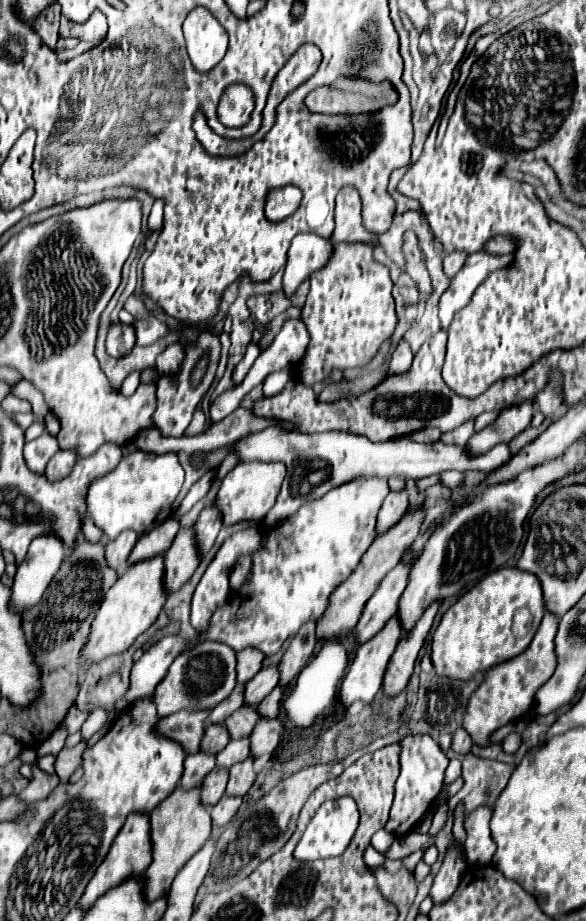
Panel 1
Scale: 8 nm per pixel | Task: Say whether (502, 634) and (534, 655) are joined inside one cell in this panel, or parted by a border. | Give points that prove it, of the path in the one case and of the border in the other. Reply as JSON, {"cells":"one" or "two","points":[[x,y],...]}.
{"cells":"two","points":[[498,665],[521,655],[528,648],[528,645],[532,643],[532,639],[534,639],[534,635],[536,635],[536,631],[538,631],[540,626]]}

